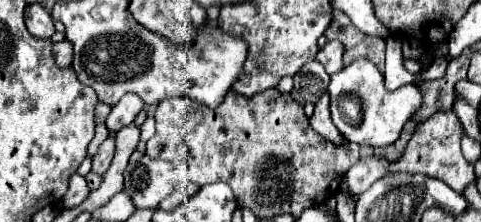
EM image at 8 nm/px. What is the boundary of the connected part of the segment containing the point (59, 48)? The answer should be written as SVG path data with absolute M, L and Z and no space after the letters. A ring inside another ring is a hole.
M63 39L63 41L55 43L53 45L53 57L55 57L59 67L69 67L71 61L73 61L73 45L71 45L71 41Z

